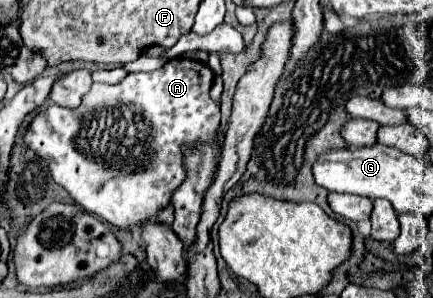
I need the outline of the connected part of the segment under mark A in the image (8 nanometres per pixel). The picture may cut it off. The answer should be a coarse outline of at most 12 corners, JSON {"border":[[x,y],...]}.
{"border":[[176,57],[26,133],[84,211],[130,231],[210,141],[208,65]]}

